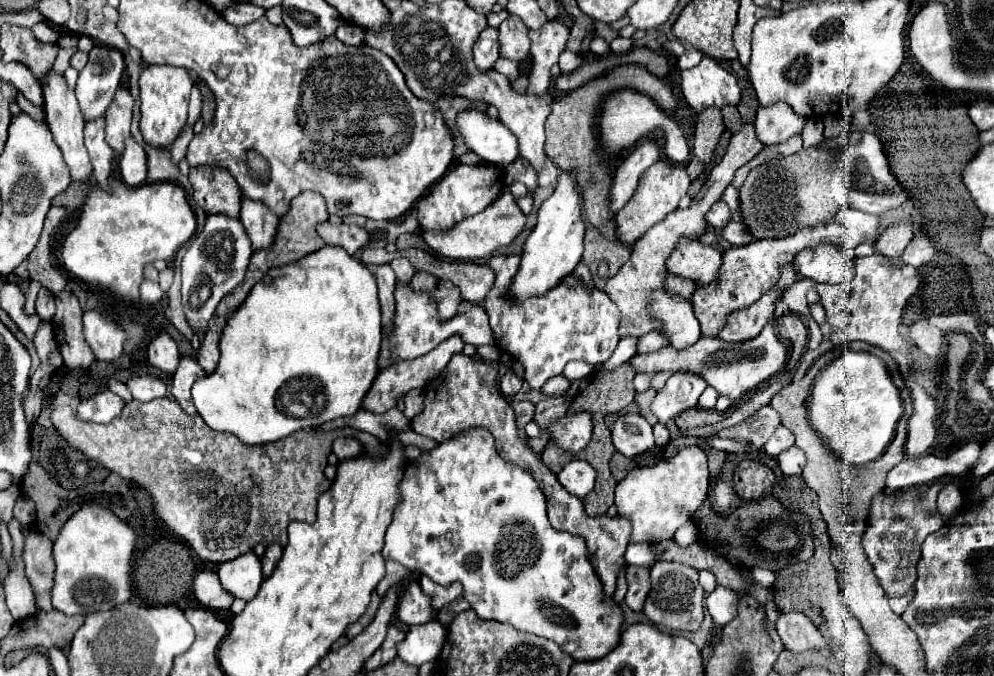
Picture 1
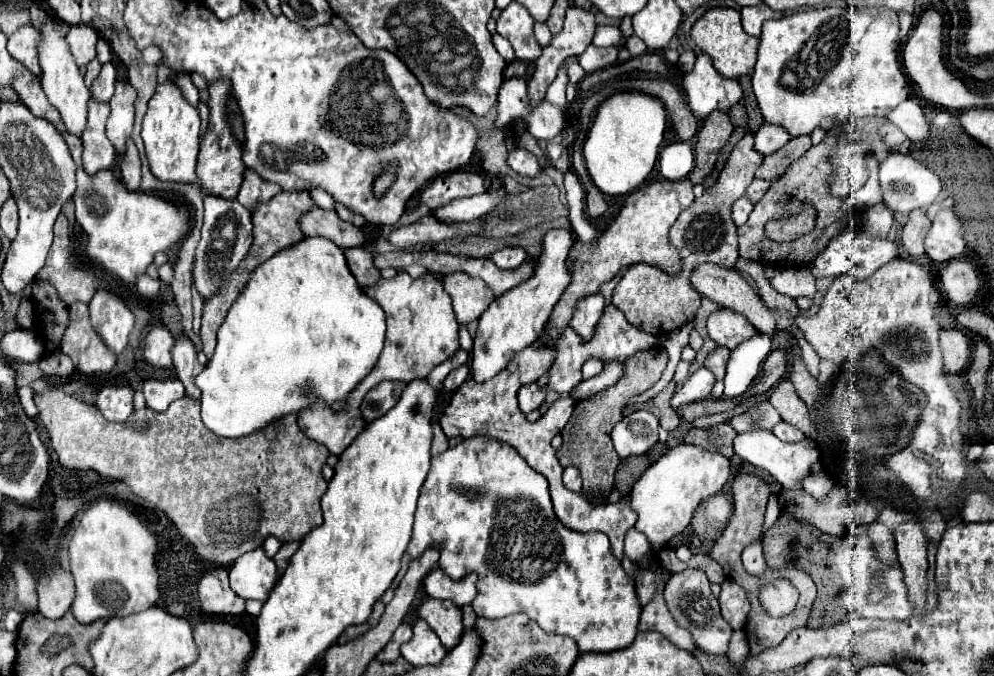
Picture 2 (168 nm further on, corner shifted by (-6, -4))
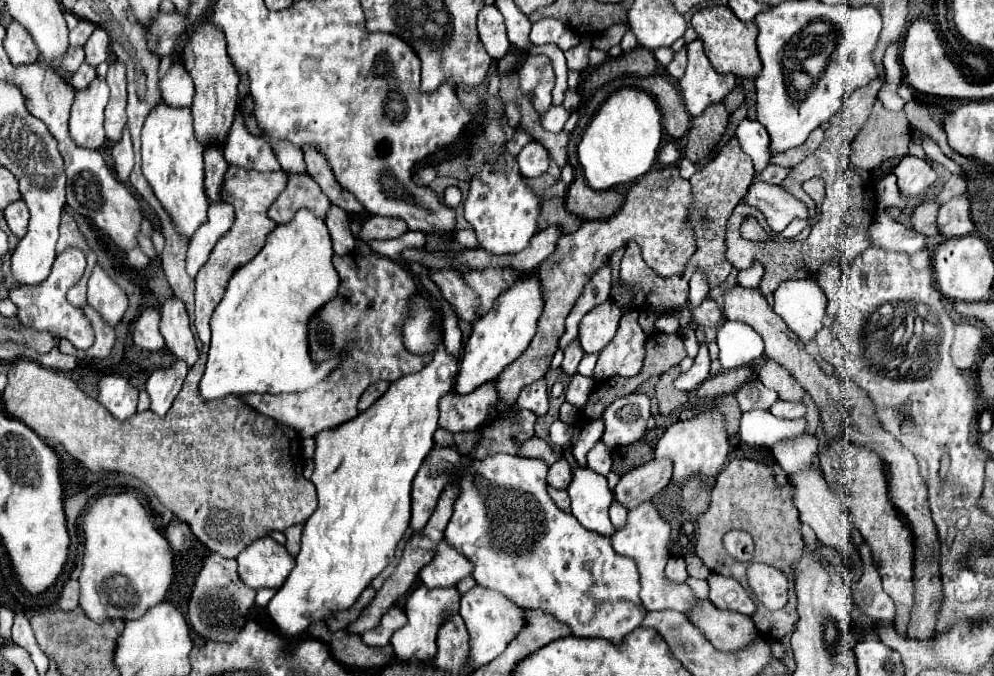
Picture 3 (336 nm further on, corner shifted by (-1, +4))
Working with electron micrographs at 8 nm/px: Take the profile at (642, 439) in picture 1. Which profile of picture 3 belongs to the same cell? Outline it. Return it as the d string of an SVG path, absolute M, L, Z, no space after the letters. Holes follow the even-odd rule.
M629 393L611 401L603 411L605 433L601 441L607 447L631 445L645 433L645 423L651 417L649 397L643 393Z

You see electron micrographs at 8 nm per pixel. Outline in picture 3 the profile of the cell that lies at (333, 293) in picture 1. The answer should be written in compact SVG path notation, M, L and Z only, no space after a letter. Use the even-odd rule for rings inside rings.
M299 209L291 223L277 225L275 231L267 235L267 243L253 263L243 265L235 271L225 291L225 297L217 305L209 325L211 325L211 347L207 369L201 379L201 395L205 399L219 399L225 395L243 393L291 393L319 383L339 359L329 359L315 365L307 355L307 319L315 313L335 291L339 289L339 277L335 275L331 249L331 235L321 217L313 215L309 209Z

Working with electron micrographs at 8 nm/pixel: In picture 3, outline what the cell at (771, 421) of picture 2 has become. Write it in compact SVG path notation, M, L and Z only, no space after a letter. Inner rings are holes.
M757 377L747 379L739 389L737 389L737 401L741 411L751 411L751 409L769 409L771 403L775 403L777 393L773 389L767 389Z

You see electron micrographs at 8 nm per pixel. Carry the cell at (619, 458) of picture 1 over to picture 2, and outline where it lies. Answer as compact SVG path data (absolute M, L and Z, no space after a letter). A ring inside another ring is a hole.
M646 455L640 457L626 457L620 461L616 471L616 489L622 493L622 497L628 495L628 489L636 483L636 479L644 473L644 469L650 465Z

